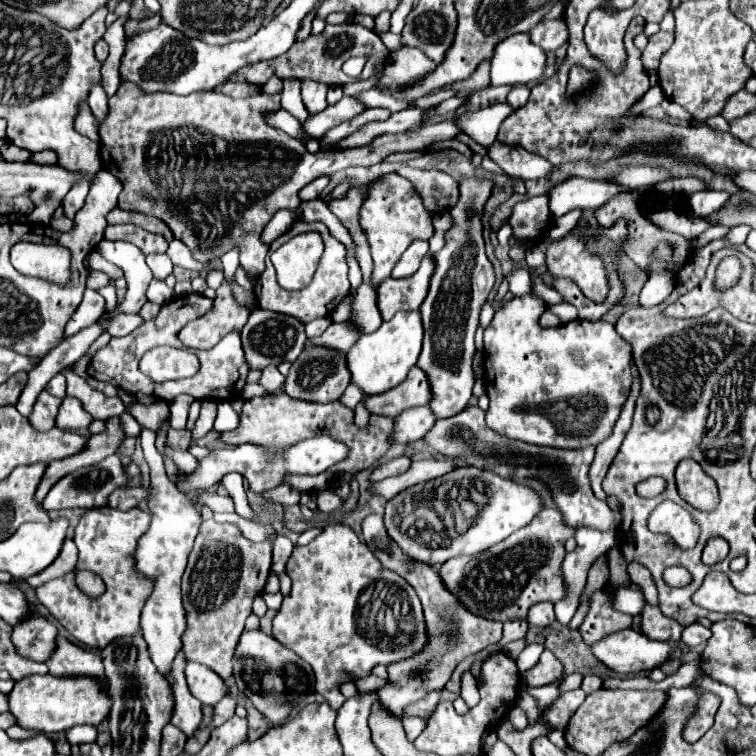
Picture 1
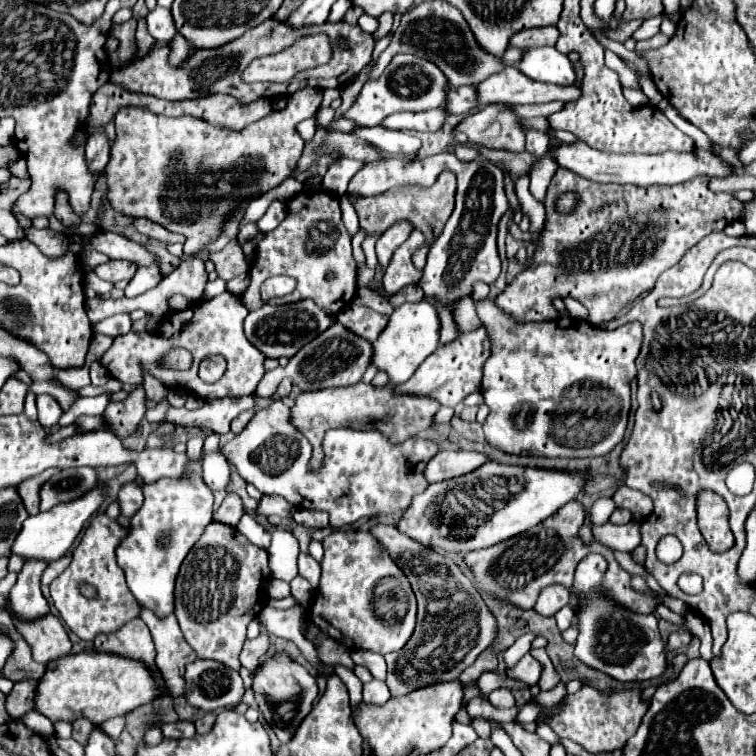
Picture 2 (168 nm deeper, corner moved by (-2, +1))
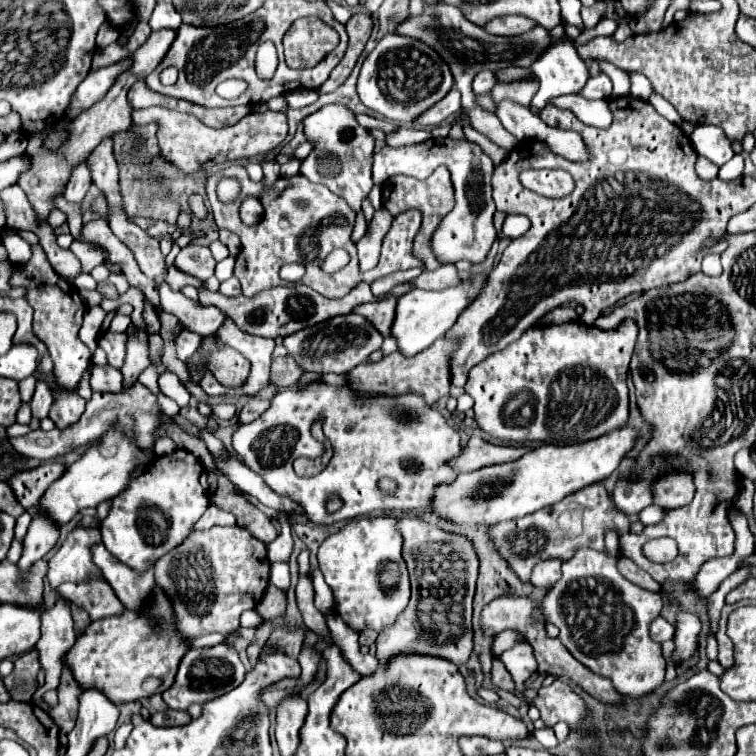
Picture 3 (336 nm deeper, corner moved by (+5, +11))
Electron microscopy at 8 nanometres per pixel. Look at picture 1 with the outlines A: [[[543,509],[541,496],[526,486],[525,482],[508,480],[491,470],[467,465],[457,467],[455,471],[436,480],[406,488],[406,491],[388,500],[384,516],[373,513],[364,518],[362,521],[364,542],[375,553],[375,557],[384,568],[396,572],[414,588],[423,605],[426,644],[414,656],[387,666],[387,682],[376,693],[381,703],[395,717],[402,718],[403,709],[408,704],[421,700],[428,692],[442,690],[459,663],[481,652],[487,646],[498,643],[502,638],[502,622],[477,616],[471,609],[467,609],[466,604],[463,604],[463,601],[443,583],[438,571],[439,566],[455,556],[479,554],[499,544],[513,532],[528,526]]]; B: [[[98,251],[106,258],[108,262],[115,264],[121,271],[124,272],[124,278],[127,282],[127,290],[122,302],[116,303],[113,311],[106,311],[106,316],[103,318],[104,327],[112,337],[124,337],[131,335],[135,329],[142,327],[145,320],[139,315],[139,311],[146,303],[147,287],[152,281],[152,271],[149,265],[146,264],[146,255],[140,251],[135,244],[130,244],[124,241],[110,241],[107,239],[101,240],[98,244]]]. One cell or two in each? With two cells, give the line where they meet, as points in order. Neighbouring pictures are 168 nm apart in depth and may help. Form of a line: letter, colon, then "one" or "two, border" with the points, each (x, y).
A: two, border (383, 516), (383, 525), (388, 535), (404, 552), (413, 559), (430, 563), (437, 568)
B: two, border (138, 314), (119, 313), (106, 317)

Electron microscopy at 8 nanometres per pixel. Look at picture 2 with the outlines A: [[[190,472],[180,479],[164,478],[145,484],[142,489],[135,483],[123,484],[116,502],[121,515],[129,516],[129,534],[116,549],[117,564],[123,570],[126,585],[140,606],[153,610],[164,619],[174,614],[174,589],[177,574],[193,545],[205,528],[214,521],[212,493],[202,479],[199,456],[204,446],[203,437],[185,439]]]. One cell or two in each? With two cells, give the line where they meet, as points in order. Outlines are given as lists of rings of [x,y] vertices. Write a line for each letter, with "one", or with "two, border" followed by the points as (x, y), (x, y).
A: two, border (142, 489), (143, 502), (131, 518)

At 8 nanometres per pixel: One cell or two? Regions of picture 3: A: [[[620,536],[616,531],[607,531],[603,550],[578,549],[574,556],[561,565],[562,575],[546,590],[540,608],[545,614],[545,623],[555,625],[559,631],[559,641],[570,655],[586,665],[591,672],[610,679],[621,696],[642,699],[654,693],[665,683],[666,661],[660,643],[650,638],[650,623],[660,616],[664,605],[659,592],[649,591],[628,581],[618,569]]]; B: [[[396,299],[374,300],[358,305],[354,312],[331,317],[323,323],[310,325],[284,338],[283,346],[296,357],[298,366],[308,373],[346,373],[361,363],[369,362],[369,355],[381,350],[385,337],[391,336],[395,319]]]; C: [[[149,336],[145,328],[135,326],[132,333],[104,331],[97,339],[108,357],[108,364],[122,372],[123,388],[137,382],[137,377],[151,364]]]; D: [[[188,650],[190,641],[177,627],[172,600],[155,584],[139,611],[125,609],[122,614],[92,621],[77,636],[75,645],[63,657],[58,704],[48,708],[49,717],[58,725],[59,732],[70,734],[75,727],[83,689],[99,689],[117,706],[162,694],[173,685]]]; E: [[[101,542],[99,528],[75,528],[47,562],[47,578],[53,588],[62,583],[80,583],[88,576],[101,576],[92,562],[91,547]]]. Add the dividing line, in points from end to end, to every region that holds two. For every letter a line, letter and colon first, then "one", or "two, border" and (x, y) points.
A: one
B: two, border (354, 312), (363, 315), (384, 337)
C: two, border (127, 333), (125, 354), (119, 370)
D: two, border (64, 666), (67, 665), (69, 667), (72, 676), (83, 688)
E: one

